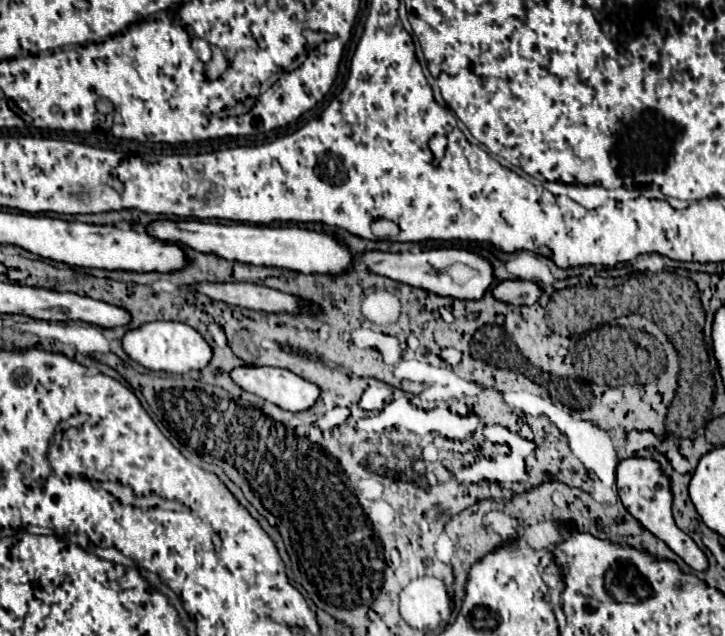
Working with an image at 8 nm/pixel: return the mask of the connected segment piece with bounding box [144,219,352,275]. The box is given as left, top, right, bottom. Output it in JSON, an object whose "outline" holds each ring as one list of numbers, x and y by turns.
{"outline":[[158,219,144,227,148,235,158,241,186,245,198,253,212,253,216,257,264,265,264,267,282,267,300,273,332,273,340,275,352,267,352,251,340,245,334,237,326,233,316,233,300,227,266,227,250,223,220,223,220,221,170,221]]}

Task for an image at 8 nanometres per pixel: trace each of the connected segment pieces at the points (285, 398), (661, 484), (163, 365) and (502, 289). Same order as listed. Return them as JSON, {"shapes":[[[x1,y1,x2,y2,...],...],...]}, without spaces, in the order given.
{"shapes":[[[242,365,242,367,234,367,230,371,230,379,242,387,244,391,248,393,254,393,286,411,292,411,292,413,298,413,298,411,304,411,304,409,310,409,316,399,320,397,320,389,316,385,312,385,310,381,294,375,292,371,288,369,280,369,280,367,254,367,254,365]],[[626,459,618,465,618,493,628,509,630,515,634,515,648,531,652,531,656,537,660,537,676,555,680,555,694,571,706,571,708,559,702,553,702,549,692,541,690,535,680,531,672,519,672,493,668,487,668,477,662,473,660,465,652,459]],[[152,321,136,329,128,329,122,337,122,349,146,369,166,371,166,373,198,371,198,369,204,369,212,359,210,345,196,329,188,327,186,323,172,323,172,321]],[[500,281,492,287,492,297,502,301,502,303,510,303,510,305,534,305,538,301,538,297,542,295,542,289,530,281]]]}

